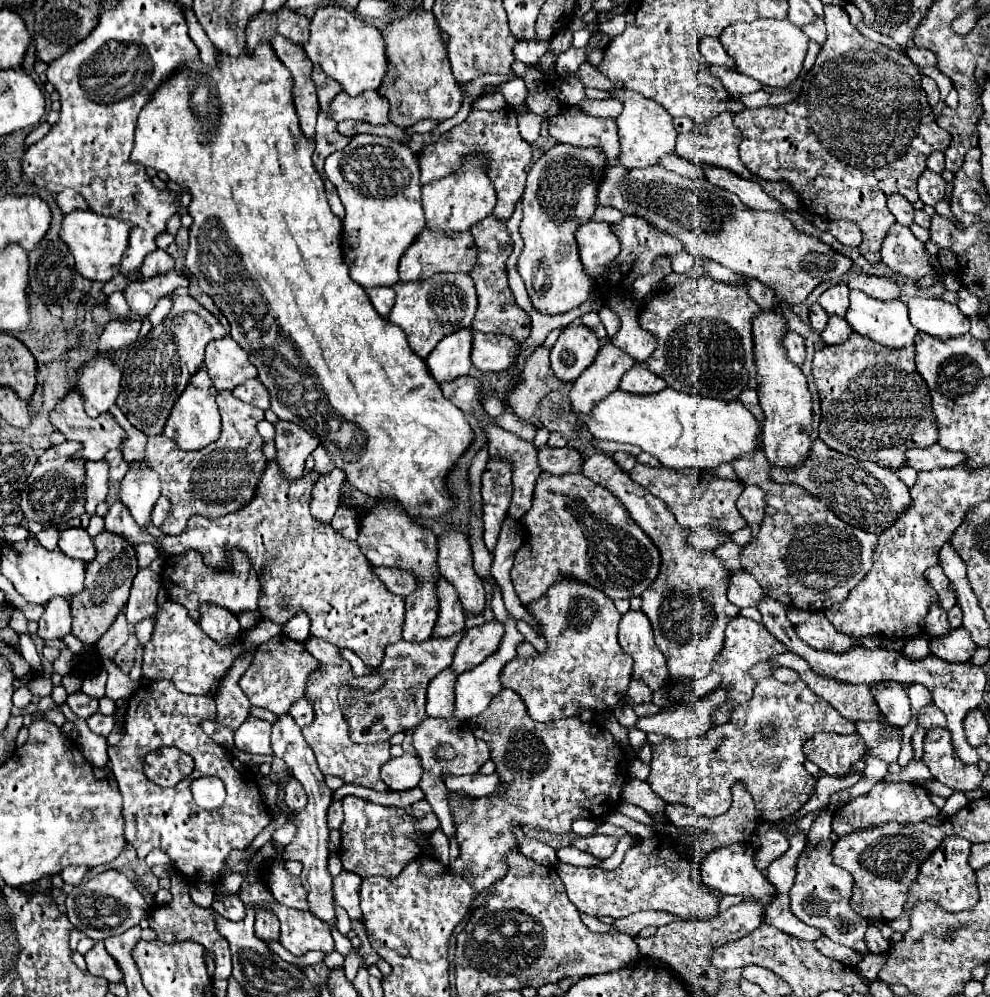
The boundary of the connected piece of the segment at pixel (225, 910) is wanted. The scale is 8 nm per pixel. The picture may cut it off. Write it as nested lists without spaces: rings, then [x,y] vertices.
[[[237,895],[223,897],[221,901],[213,901],[213,909],[231,921],[243,921],[245,919],[245,905],[243,905],[243,901],[239,901]]]

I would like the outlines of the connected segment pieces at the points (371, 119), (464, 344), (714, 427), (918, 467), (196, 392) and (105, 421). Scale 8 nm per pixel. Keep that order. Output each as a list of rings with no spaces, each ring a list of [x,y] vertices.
[[[369,89],[367,93],[359,93],[359,97],[347,97],[347,93],[339,93],[333,99],[329,113],[335,121],[355,119],[355,121],[367,121],[373,125],[387,125],[389,109],[391,107],[387,97]]]
[[[461,327],[449,337],[443,337],[439,345],[425,359],[431,375],[437,383],[453,381],[455,377],[467,375],[473,367],[471,363],[471,345],[473,345],[473,329]]]
[[[671,387],[651,395],[633,395],[615,389],[593,405],[591,415],[579,413],[577,421],[583,423],[595,439],[637,445],[669,469],[719,467],[721,463],[729,463],[757,447],[761,435],[755,417],[743,409],[739,401],[715,401],[675,391]]]
[[[939,443],[925,449],[909,449],[907,465],[915,471],[927,471],[935,467],[957,467],[967,461],[967,455],[961,451],[947,451]]]
[[[199,369],[199,373],[195,373],[195,377],[191,377],[187,391],[183,391],[179,401],[171,409],[163,435],[169,439],[175,439],[175,443],[185,451],[197,451],[197,449],[207,447],[211,441],[215,441],[215,437],[219,437],[219,433],[221,433],[221,421],[219,421],[215,395],[217,395],[217,389],[211,385],[207,371]]]
[[[69,391],[65,399],[61,399],[55,409],[51,411],[51,423],[55,425],[55,429],[59,429],[61,433],[65,433],[65,437],[69,441],[77,441],[83,445],[83,449],[79,453],[75,453],[75,457],[83,457],[83,459],[93,459],[99,461],[103,459],[111,449],[119,449],[127,437],[125,429],[115,421],[115,417],[111,413],[101,413],[99,417],[89,417],[85,413],[85,397],[79,391]]]

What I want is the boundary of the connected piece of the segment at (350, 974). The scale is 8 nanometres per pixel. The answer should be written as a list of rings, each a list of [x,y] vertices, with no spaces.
[[[351,953],[351,955],[347,955],[345,957],[345,975],[347,975],[347,979],[349,981],[353,981],[355,979],[355,975],[357,975],[357,969],[361,967],[361,957],[359,957],[359,953]]]

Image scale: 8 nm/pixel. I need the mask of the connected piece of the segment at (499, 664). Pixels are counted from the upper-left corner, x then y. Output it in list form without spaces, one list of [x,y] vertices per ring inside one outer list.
[[[493,591],[491,609],[493,609],[493,613],[495,613],[495,619],[499,619],[499,621],[505,625],[505,635],[503,635],[503,639],[501,639],[501,643],[499,643],[499,649],[497,649],[491,657],[487,657],[487,661],[483,661],[483,665],[479,665],[479,667],[475,667],[475,669],[471,669],[471,671],[467,671],[467,673],[461,673],[461,675],[457,677],[457,683],[455,683],[455,717],[457,717],[459,721],[467,721],[467,719],[471,719],[471,717],[477,717],[481,711],[487,709],[487,705],[491,703],[491,699],[493,699],[497,693],[501,693],[501,689],[503,689],[501,671],[503,671],[503,667],[517,655],[515,647],[523,641],[523,635],[515,629],[515,623],[517,623],[517,621],[515,621],[513,615],[509,615],[509,611],[505,609],[499,591]]]

